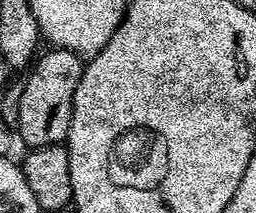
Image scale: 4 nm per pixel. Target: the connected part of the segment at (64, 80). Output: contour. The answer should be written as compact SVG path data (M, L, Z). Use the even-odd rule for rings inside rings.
M45 50L34 59L26 75L27 83L19 94L19 134L31 148L66 143L73 116L73 96L85 65L84 59L72 50Z

